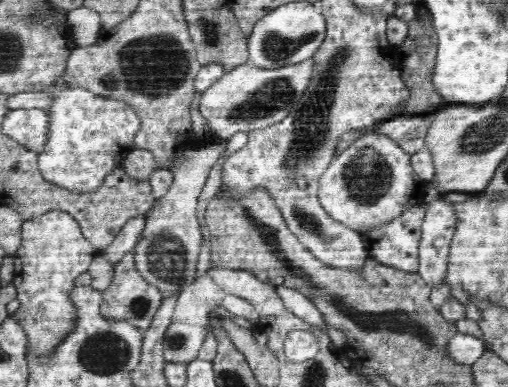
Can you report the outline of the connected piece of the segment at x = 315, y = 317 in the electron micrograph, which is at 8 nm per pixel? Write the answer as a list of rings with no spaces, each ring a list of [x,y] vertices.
[[[283,283],[276,285],[276,292],[283,302],[285,302],[285,307],[289,311],[292,311],[297,317],[304,319],[308,326],[317,326],[328,335],[323,314],[307,296],[293,288],[283,285]]]

